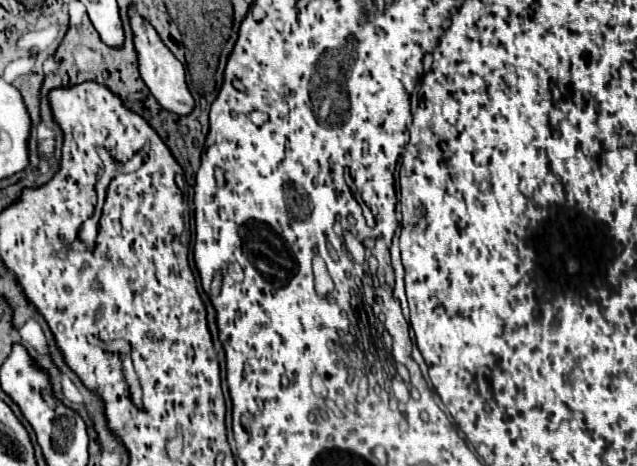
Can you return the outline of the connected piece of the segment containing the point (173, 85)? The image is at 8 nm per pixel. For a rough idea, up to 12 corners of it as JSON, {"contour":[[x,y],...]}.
{"contour":[[129,16],[139,74],[169,112],[195,106],[185,68],[143,16]]}

